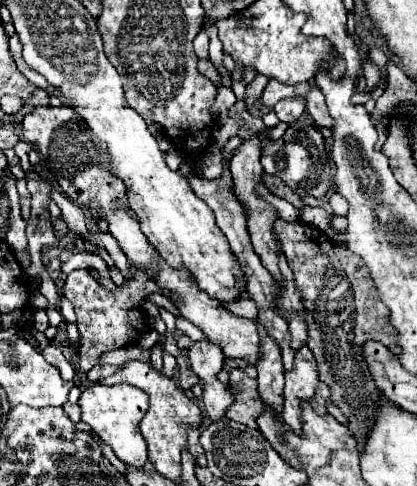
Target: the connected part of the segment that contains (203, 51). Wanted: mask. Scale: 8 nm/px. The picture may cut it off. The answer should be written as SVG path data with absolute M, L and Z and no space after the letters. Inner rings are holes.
M209 18L205 20L205 26L201 30L201 34L195 38L195 54L199 60L207 60L207 48L209 48L209 34L207 34L207 28L209 28Z

